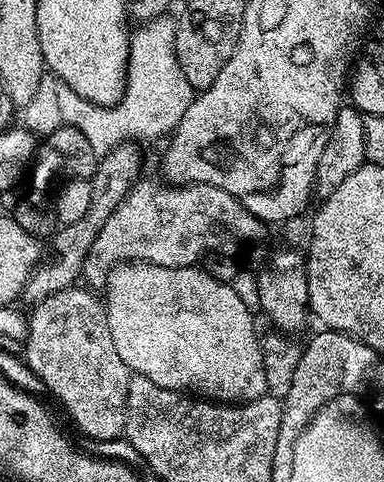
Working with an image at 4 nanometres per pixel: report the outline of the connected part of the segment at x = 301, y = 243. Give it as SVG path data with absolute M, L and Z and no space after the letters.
M306 214L288 219L282 226L286 249L275 252L267 265L257 276L259 299L263 315L276 326L278 332L296 334L309 317L308 277L305 254L309 249L312 237L313 221Z

